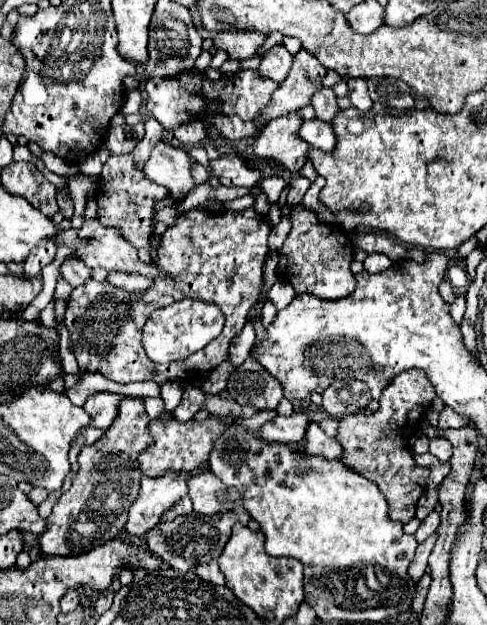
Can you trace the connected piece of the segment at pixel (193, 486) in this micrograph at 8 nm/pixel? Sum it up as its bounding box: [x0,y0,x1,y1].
[188,471,240,515]

